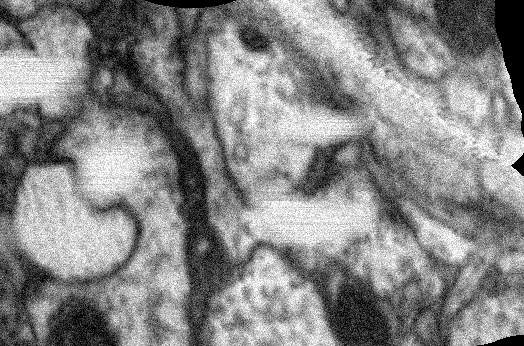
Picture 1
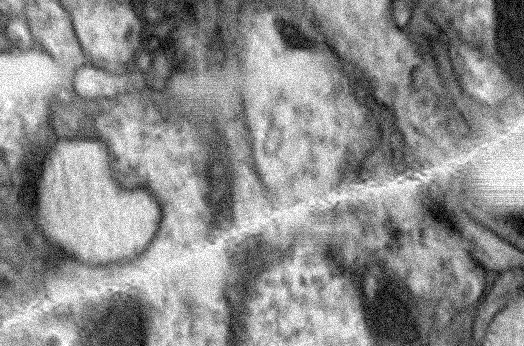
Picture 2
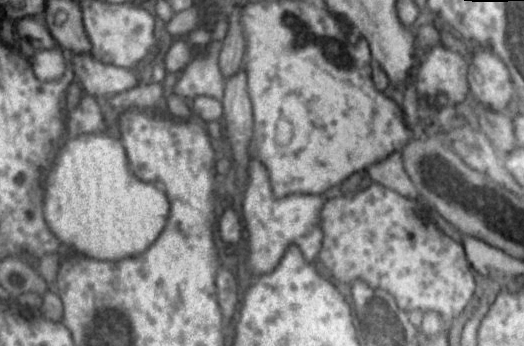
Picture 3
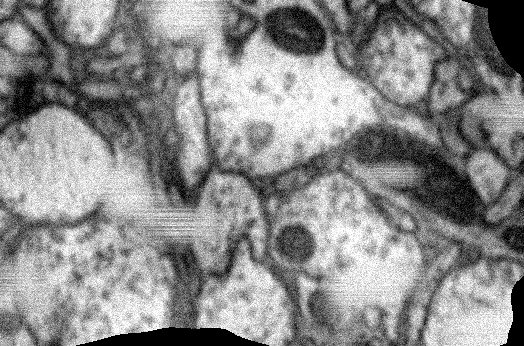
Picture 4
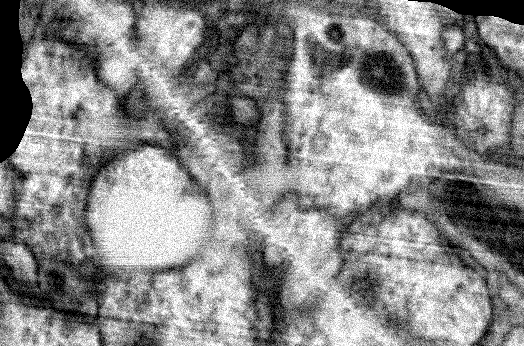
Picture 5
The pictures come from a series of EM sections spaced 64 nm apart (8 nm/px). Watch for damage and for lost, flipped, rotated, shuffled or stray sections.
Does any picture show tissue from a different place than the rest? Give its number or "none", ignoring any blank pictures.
none

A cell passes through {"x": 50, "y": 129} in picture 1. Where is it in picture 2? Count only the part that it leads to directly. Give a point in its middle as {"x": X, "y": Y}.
{"x": 96, "y": 107}

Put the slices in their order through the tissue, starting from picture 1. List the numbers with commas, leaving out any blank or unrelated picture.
1, 2, 3, 5, 4

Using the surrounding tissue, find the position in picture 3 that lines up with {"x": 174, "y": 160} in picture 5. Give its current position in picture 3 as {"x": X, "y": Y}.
{"x": 121, "y": 148}

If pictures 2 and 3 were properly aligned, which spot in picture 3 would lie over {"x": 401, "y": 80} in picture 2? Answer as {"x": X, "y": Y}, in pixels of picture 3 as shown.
{"x": 411, "y": 75}

